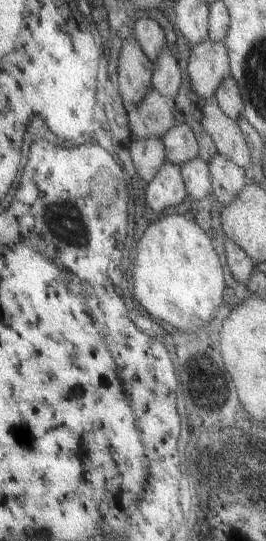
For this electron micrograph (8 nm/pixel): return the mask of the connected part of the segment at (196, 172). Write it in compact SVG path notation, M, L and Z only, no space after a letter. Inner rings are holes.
M198 156L179 165L183 177L184 189L191 200L203 200L211 194L208 162L203 162Z

